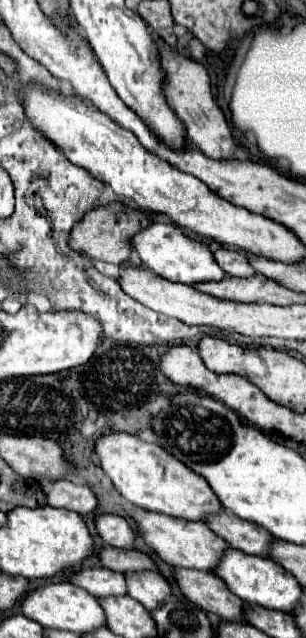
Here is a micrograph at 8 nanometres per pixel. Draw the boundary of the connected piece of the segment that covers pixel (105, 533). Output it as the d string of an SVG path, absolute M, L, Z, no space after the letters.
M112 514L98 516L96 530L106 544L116 546L116 548L132 548L134 540L136 540L134 528L122 516L112 516Z

